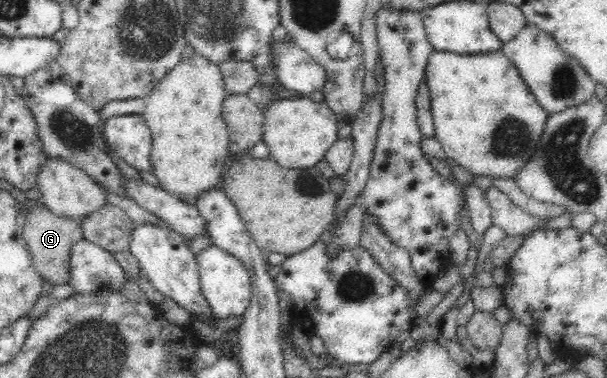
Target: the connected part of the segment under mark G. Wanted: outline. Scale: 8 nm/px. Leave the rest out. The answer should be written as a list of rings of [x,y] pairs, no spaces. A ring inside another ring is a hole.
[[[37,201],[34,206],[26,211],[24,225],[20,232],[26,240],[36,273],[41,278],[48,279],[52,285],[67,283],[72,244],[74,241],[83,238],[80,222],[69,217],[58,217],[43,203]]]

